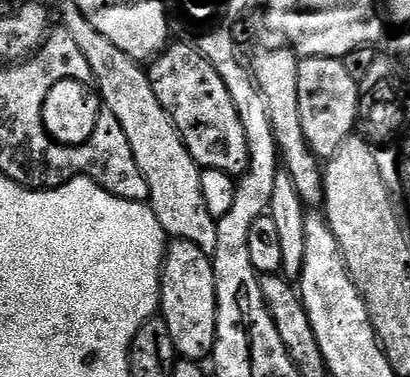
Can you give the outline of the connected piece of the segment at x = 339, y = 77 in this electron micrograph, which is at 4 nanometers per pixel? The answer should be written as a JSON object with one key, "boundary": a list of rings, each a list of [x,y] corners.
{"boundary":[[[300,58],[298,61],[298,116],[300,127],[308,147],[321,160],[335,157],[345,141],[357,133],[356,121],[362,118],[360,109],[360,83],[348,72],[346,65],[338,58]]]}

